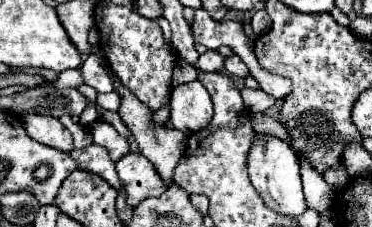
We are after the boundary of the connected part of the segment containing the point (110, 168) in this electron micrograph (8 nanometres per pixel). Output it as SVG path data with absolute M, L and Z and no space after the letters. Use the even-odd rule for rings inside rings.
M89 145L87 149L73 149L71 157L75 159L79 169L91 171L99 177L103 177L111 187L115 187L119 191L119 177L115 171L115 161L109 159L107 151L103 151L103 147L99 145Z

